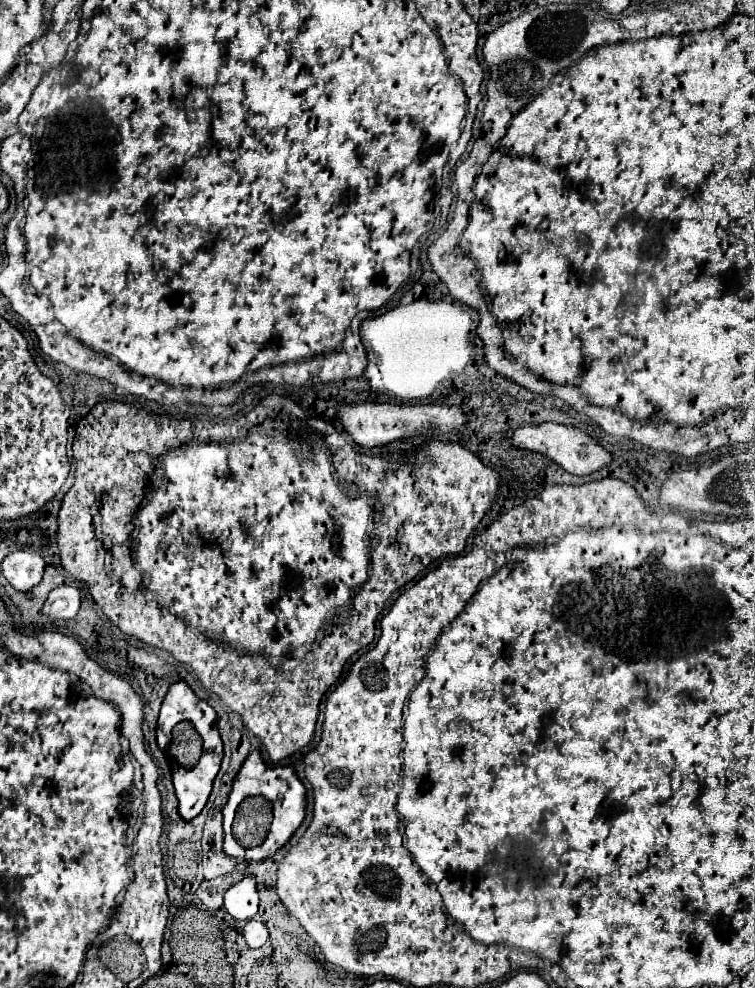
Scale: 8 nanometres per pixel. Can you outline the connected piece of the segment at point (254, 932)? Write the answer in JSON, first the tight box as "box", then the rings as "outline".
{"box":[244,920,268,948],"outline":[[[248,920],[244,928],[244,940],[250,948],[260,948],[268,940],[268,926],[258,920]]]}

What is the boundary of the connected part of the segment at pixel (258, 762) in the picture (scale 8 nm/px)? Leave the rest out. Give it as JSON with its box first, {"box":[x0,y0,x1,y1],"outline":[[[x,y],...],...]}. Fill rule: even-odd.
{"box":[224,750,306,862],"outline":[[[260,750],[250,752],[250,756],[244,760],[238,776],[234,778],[234,786],[232,786],[228,804],[224,806],[224,834],[226,834],[224,852],[238,860],[246,858],[248,862],[270,858],[292,838],[296,828],[302,824],[304,808],[306,808],[306,790],[304,790],[302,782],[298,780],[294,768],[292,766],[268,766],[262,760]],[[250,794],[262,794],[262,798],[272,802],[274,818],[270,824],[270,834],[266,834],[266,838],[262,838],[262,842],[258,842],[258,846],[242,846],[242,840],[234,838],[234,834],[230,834],[230,822],[234,822],[234,810],[238,810],[238,806],[242,806],[242,802],[246,802],[246,798],[250,798]]]}

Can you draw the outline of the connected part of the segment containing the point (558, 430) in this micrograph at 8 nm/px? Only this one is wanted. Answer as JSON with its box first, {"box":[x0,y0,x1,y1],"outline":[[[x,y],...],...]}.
{"box":[512,424,612,476],"outline":[[[540,424],[540,426],[526,426],[526,428],[518,428],[514,430],[512,436],[512,444],[518,448],[526,448],[532,452],[540,452],[546,454],[548,458],[552,458],[556,464],[560,464],[566,472],[576,474],[576,476],[586,476],[592,474],[604,466],[608,466],[612,462],[612,454],[602,448],[596,440],[592,440],[584,430],[574,428],[574,426],[564,426],[564,424]]]}

